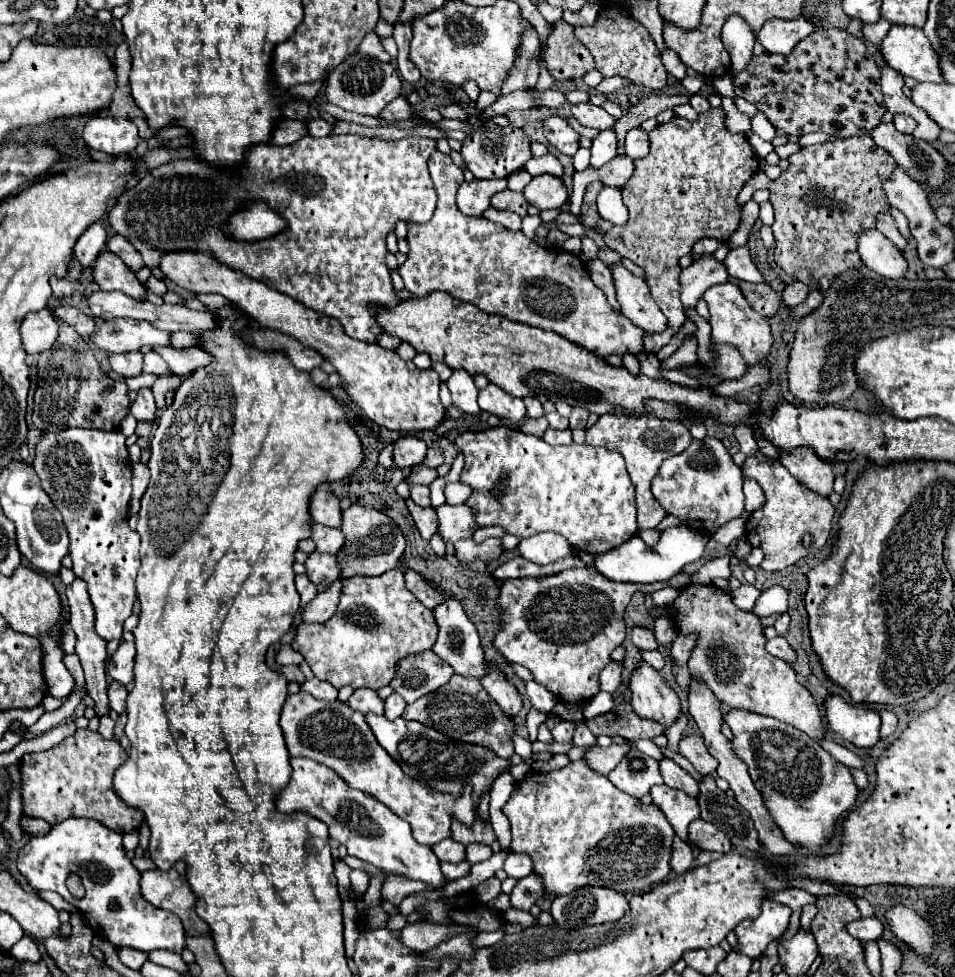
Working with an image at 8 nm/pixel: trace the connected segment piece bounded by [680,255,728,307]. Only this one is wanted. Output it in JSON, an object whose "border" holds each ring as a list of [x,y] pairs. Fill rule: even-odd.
{"border":[[[706,255],[700,261],[694,261],[690,267],[682,269],[680,273],[680,301],[684,307],[694,307],[698,297],[704,295],[704,291],[716,283],[726,283],[728,273],[724,263],[714,261],[710,255]]]}

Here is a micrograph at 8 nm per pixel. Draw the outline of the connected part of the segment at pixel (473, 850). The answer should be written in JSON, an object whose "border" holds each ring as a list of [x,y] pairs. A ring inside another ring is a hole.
{"border":[[[473,843],[466,846],[466,860],[472,865],[478,862],[485,861],[493,855],[490,846],[482,843]]]}

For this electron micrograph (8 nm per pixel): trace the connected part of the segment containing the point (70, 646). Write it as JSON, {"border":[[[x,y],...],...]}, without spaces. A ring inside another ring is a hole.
{"border":[[[66,623],[64,631],[62,631],[62,649],[64,649],[64,653],[74,653],[74,645],[76,645],[76,635],[74,635],[72,627]]]}

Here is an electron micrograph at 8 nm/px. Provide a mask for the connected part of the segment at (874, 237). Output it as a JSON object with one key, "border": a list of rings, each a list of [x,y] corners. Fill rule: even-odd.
{"border":[[[876,229],[866,231],[858,237],[858,253],[866,267],[886,279],[902,279],[908,271],[908,263],[896,245]]]}

